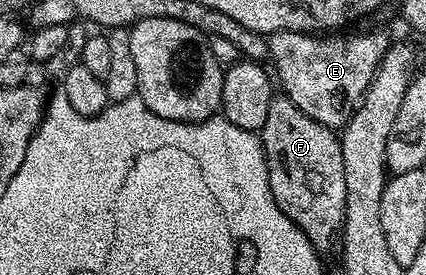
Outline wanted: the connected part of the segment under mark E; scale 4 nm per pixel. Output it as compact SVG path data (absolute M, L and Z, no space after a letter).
M281 29L268 37L269 60L274 61L278 77L282 80L281 92L290 97L292 103L296 103L300 111L304 111L304 115L333 130L347 125L350 117L357 111L358 105L369 91L369 85L381 65L381 60L384 59L386 50L392 44L391 38L386 38L382 33L350 33L347 37L338 36L342 35L315 35Z

